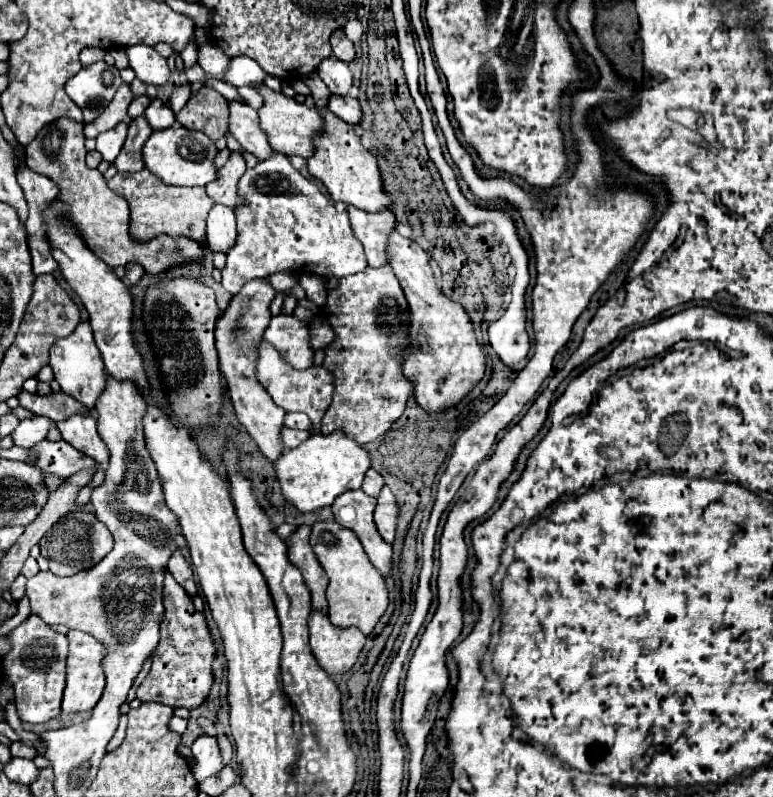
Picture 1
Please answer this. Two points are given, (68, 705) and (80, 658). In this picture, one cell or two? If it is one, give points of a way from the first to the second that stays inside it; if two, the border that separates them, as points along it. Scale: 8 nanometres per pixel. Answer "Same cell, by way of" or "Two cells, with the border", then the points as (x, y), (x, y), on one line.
Same cell, by way of (74, 682)

